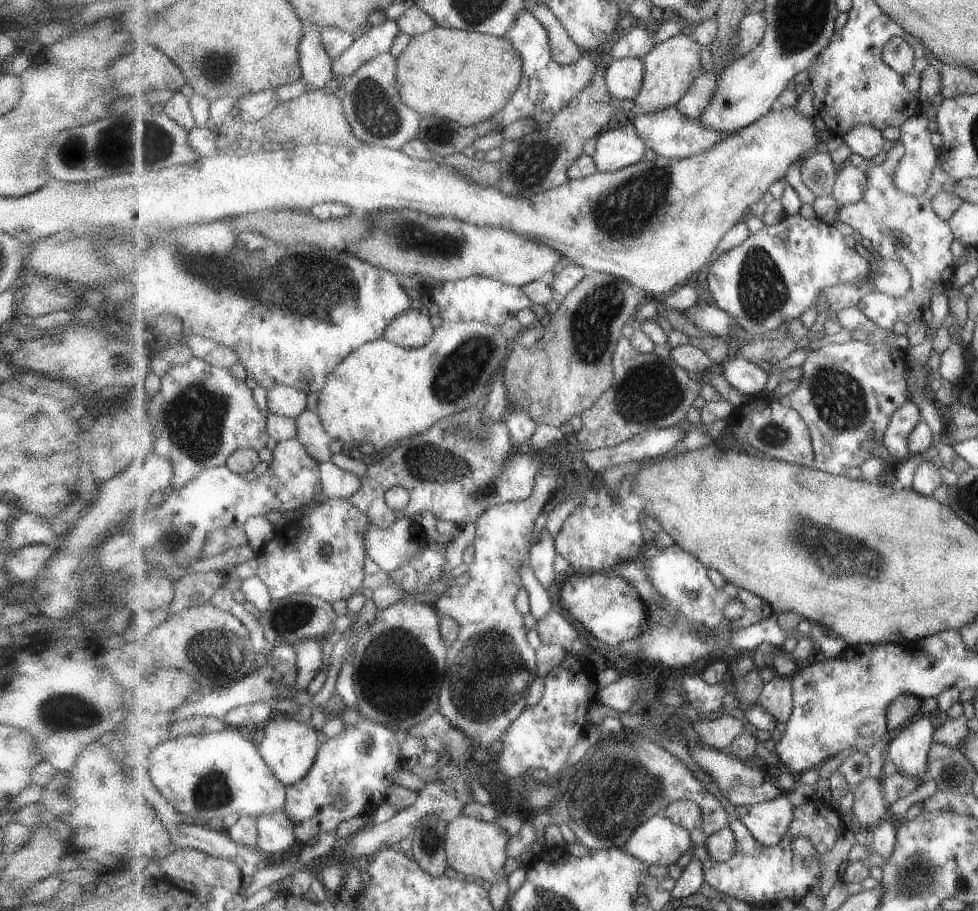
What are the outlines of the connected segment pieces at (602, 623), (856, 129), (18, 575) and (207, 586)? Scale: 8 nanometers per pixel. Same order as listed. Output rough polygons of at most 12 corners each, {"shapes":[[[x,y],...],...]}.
{"shapes":[[[605,572],[573,574],[559,603],[609,647],[639,638],[647,601]],[[854,126],[842,138],[865,161],[885,146],[882,130]],[[30,544],[10,552],[12,582],[35,578],[55,554],[54,545]],[[199,571],[174,582],[170,612],[207,604],[227,575]]]}

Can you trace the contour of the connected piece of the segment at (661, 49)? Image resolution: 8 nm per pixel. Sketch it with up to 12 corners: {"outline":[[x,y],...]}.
{"outline":[[688,31],[643,59],[635,114],[676,107],[703,71]]}

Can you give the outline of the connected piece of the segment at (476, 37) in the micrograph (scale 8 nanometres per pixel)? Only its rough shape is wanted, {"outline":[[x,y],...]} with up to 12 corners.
{"outline":[[435,25],[396,58],[404,105],[463,126],[502,111],[522,58]]}

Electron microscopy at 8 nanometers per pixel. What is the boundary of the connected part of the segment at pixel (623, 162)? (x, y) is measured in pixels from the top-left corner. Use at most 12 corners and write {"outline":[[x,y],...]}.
{"outline":[[633,122],[602,132],[592,157],[601,172],[637,164],[647,150]]}

